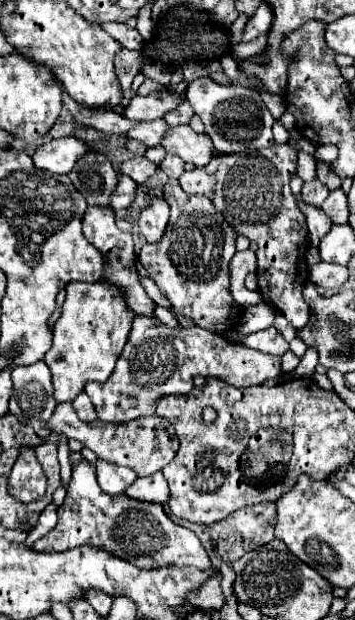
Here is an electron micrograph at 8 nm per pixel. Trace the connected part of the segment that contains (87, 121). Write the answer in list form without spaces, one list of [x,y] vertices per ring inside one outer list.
[[[58,81],[58,85],[62,87],[62,105],[64,109],[72,115],[72,119],[80,125],[86,127],[94,127],[106,135],[126,135],[138,121],[126,121],[126,117],[122,117],[116,111],[90,111],[80,107],[68,93],[64,93],[64,85]]]

